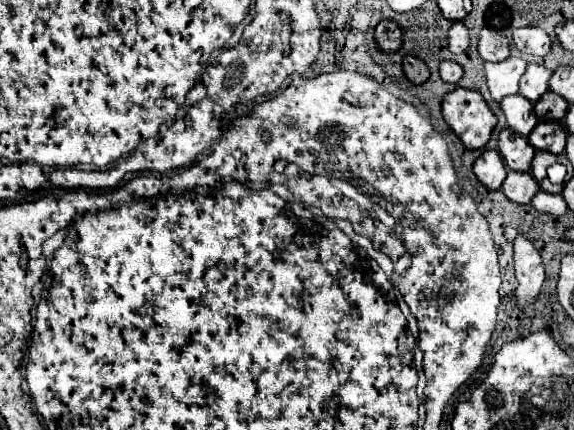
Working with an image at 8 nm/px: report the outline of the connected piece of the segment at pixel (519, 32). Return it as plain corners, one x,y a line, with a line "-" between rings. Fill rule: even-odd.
519,27
513,31
513,45
529,55
545,57
551,49
551,37
541,27

